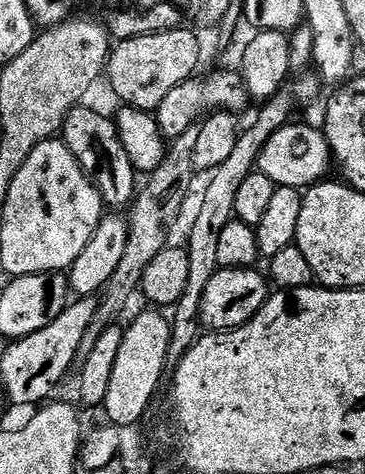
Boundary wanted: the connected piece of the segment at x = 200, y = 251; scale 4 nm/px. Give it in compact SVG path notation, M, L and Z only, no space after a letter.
M301 71L296 74L295 79L288 82L287 87L282 87L274 97L269 98L260 106L257 118L253 121L253 126L249 130L242 132L237 138L235 148L231 155L227 155L227 160L219 163L217 169L208 174L209 182L205 185L205 194L201 197L201 206L197 209L197 214L193 217L193 226L189 229L189 268L187 287L183 290L183 295L177 300L175 308L171 313L171 324L173 326L173 338L169 343L170 362L180 361L181 356L197 342L199 336L199 316L201 314L201 299L203 291L207 289L207 283L211 283L211 275L218 271L219 259L219 235L227 223L234 220L237 211L237 195L239 187L254 172L257 164L257 156L261 154L267 139L275 135L285 125L294 120L293 112L297 109L297 101L301 105L309 105L321 93L323 82L316 72Z

